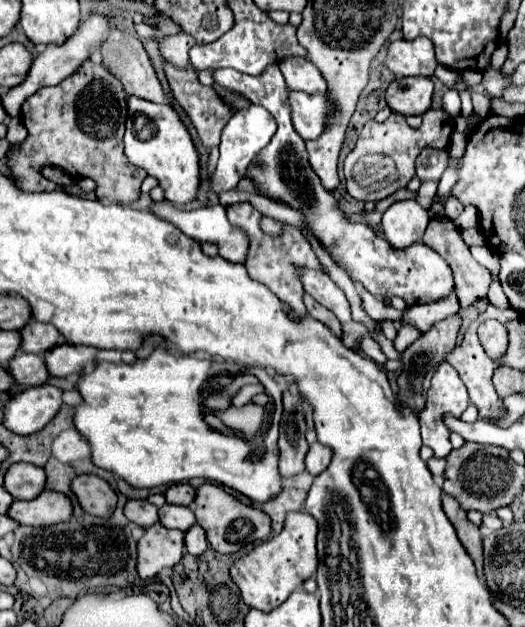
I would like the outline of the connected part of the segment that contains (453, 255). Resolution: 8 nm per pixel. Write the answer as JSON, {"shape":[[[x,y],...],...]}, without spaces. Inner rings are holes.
{"shape":[[[432,219],[430,225],[428,225],[428,229],[426,229],[426,233],[424,233],[424,239],[426,239],[426,245],[432,247],[438,255],[442,255],[448,261],[448,265],[452,267],[452,271],[454,271],[454,285],[456,285],[462,309],[470,307],[472,303],[476,303],[478,299],[484,299],[488,295],[488,287],[492,283],[490,271],[472,257],[470,249],[466,247],[466,243],[460,237],[460,231],[452,223]]]}

